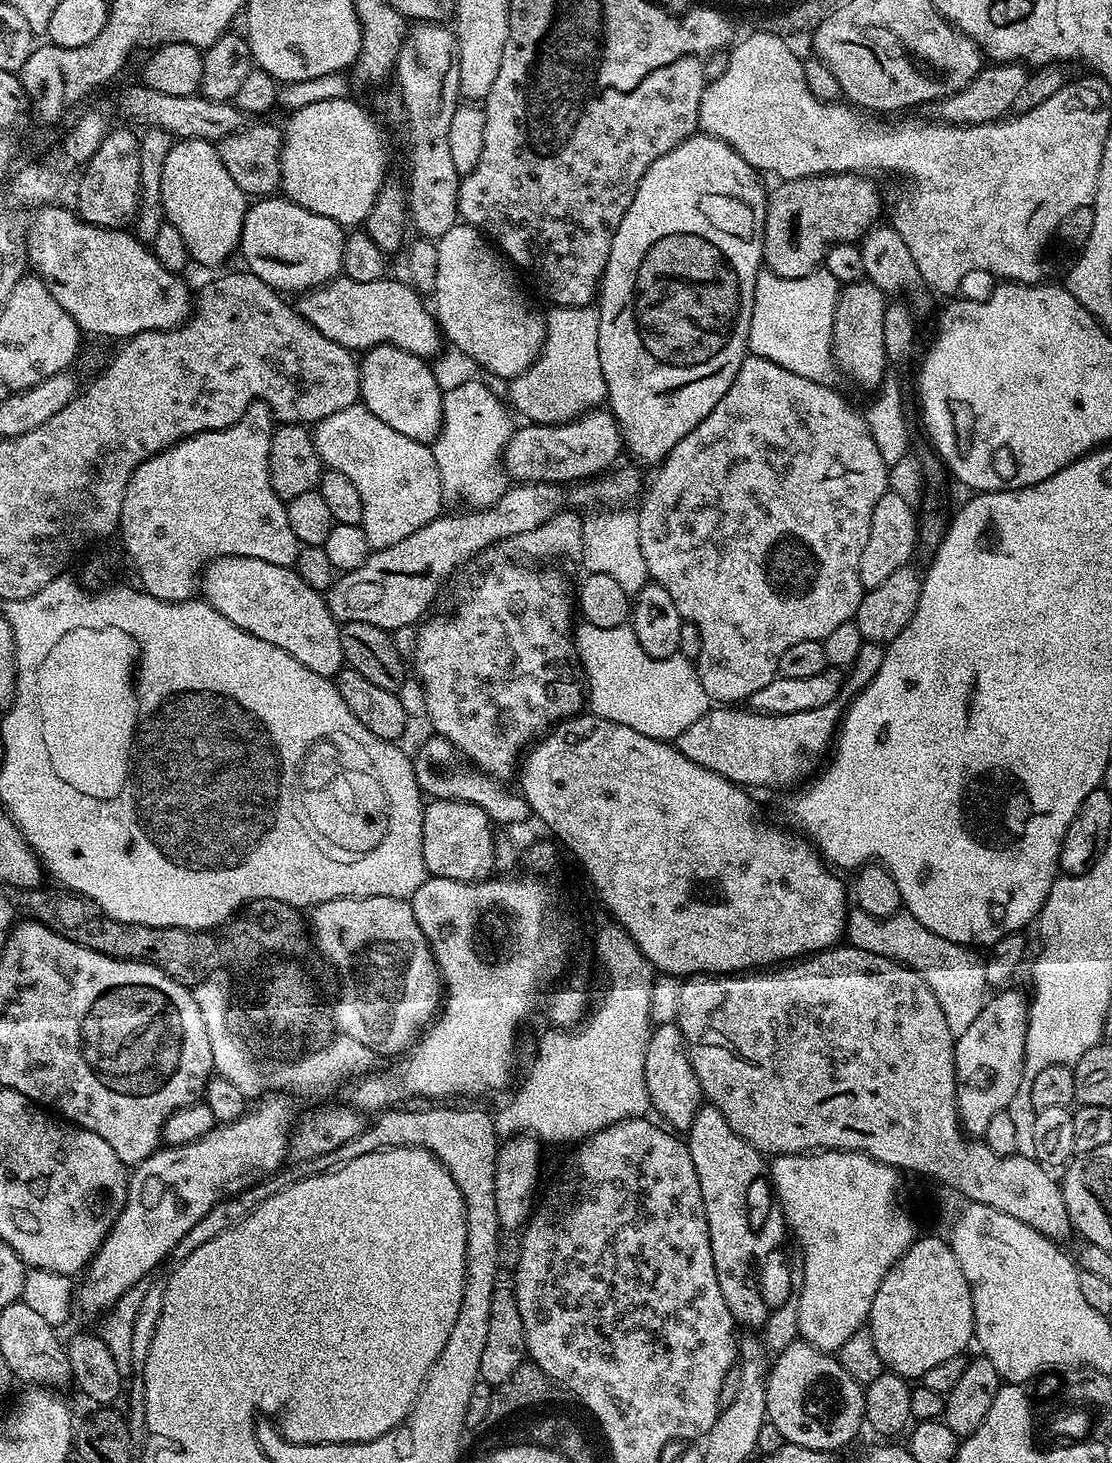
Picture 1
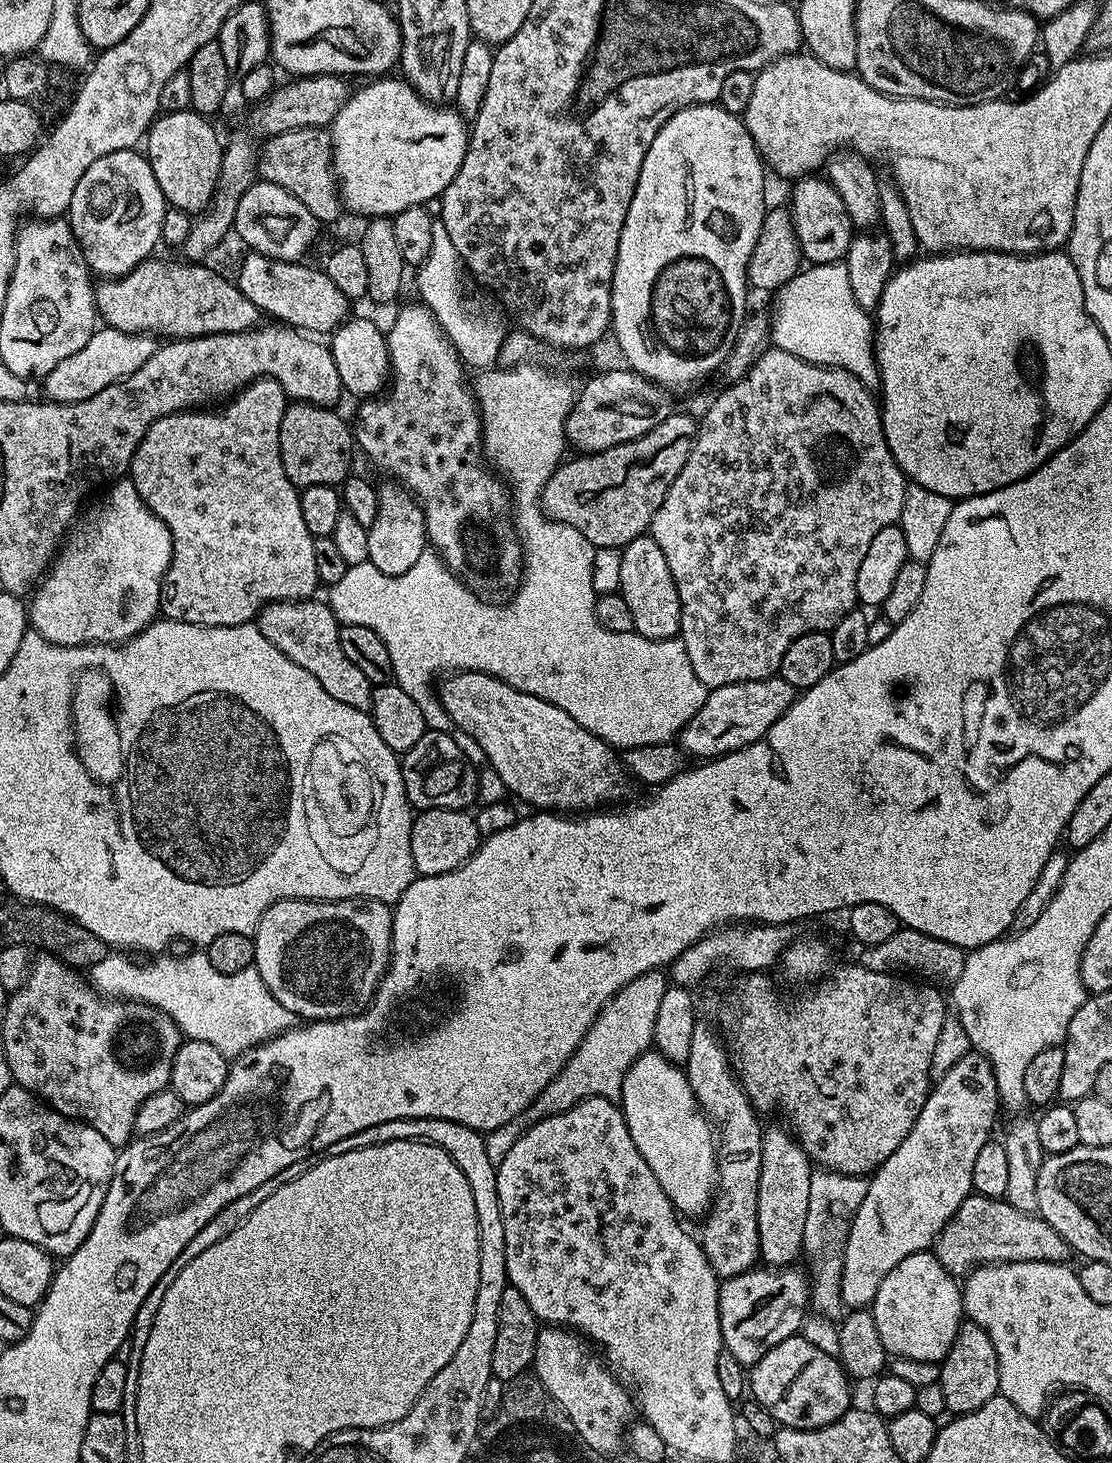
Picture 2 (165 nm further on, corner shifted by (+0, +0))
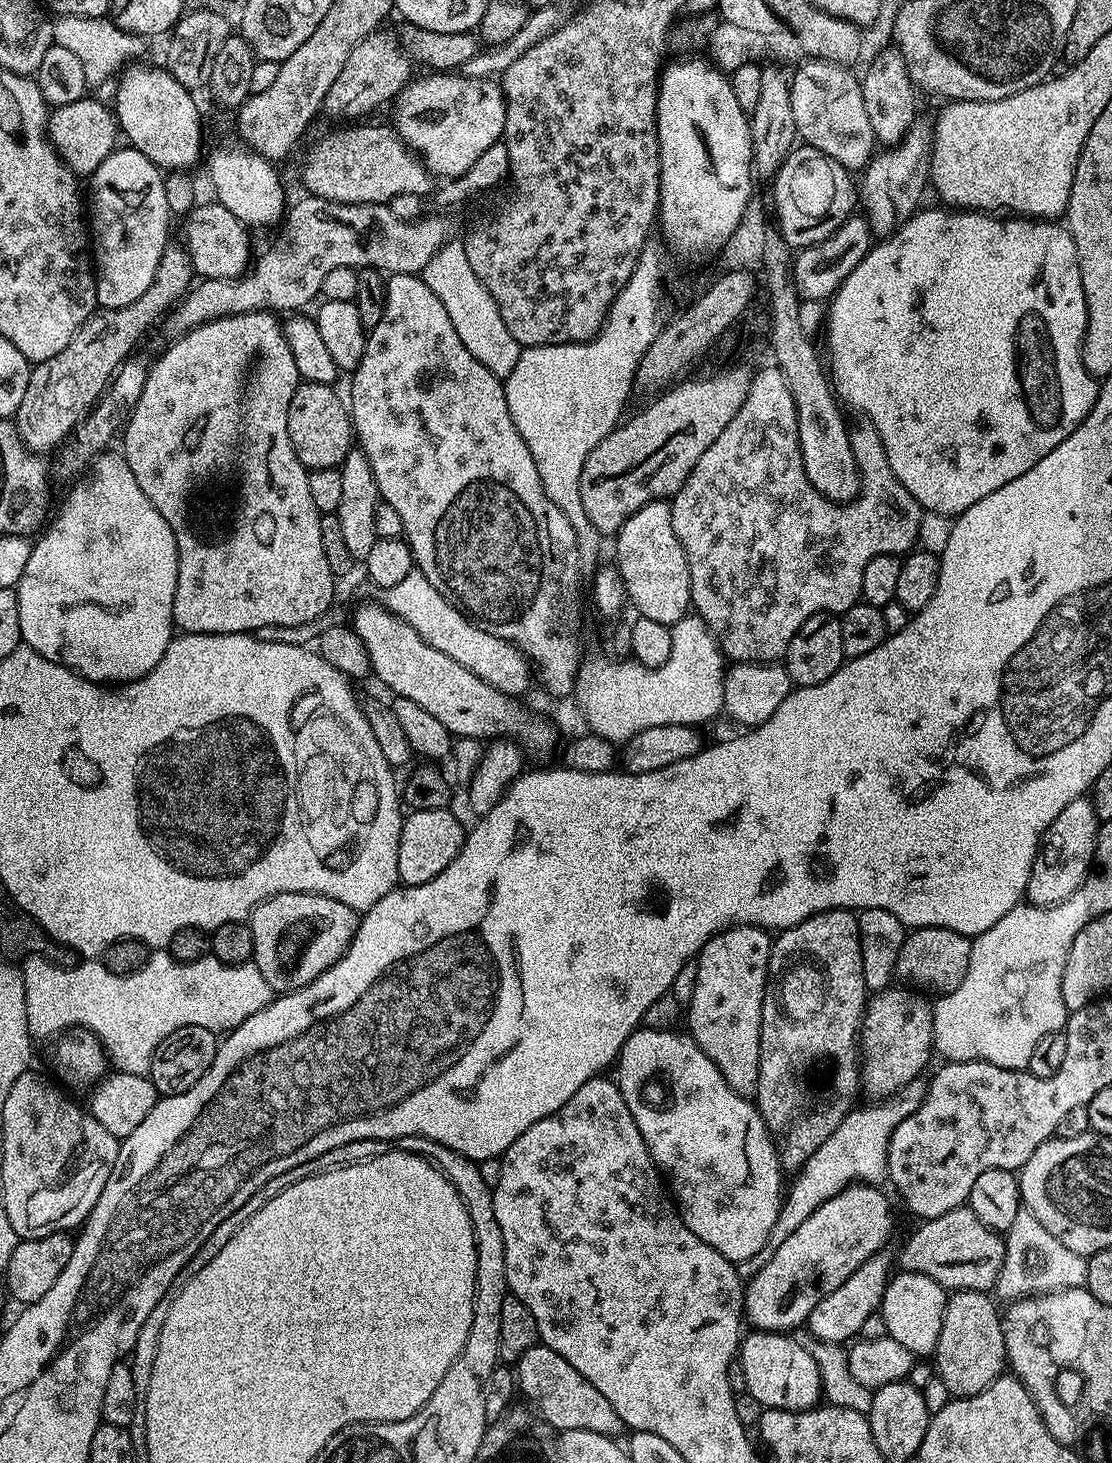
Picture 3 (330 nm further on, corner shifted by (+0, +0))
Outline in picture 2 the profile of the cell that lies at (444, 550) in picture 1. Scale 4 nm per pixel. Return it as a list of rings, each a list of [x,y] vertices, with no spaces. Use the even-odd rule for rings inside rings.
[[[673,414],[654,426],[654,430],[642,434],[642,438],[610,446],[610,450],[577,455],[577,460],[565,459],[554,474],[550,474],[540,495],[544,515],[566,526],[574,526],[574,530],[582,533],[595,549],[625,548],[634,542],[634,538],[645,535],[651,529],[654,514],[658,514],[658,506],[662,506],[662,498],[666,498],[666,490],[674,486],[674,478],[678,478],[682,466],[686,466],[697,431],[697,417]]]

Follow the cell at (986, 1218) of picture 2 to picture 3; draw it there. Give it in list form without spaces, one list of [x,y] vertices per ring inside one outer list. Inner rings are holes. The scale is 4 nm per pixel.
[[[965,1206],[933,1220],[923,1221],[900,1248],[898,1264],[905,1272],[926,1274],[946,1290],[988,1292],[995,1289],[1004,1261],[1004,1236],[995,1232]]]

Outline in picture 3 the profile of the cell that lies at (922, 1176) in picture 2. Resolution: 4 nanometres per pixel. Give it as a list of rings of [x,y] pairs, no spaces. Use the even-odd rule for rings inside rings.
[[[881,1250],[866,1262],[862,1262],[862,1266],[858,1266],[858,1270],[854,1270],[854,1274],[850,1274],[850,1278],[846,1278],[846,1282],[838,1286],[838,1290],[830,1290],[830,1294],[826,1294],[826,1298],[822,1298],[818,1306],[814,1306],[806,1321],[806,1328],[812,1331],[813,1341],[821,1344],[843,1345],[844,1340],[851,1341],[859,1337],[862,1322],[866,1322],[866,1318],[877,1315],[884,1297],[884,1285],[890,1279],[888,1267],[894,1264],[894,1260],[893,1257],[891,1260],[886,1253],[887,1251]]]

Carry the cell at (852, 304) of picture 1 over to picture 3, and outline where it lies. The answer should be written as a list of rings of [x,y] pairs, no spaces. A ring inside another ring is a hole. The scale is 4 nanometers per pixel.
[[[918,118],[912,123],[902,142],[877,151],[869,160],[868,167],[863,169],[861,176],[864,177],[858,180],[858,204],[873,237],[892,235],[921,207],[924,187],[927,189],[930,184],[932,130],[931,123],[923,124],[923,119]]]

